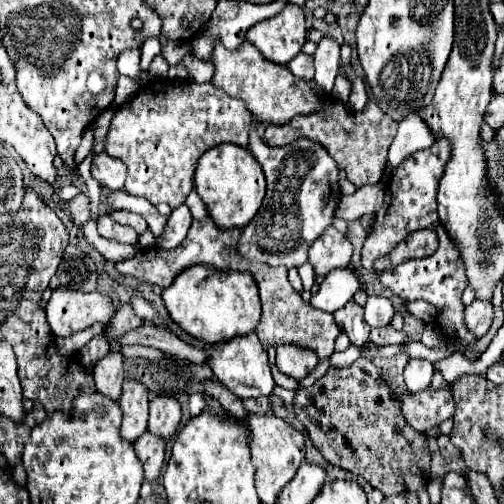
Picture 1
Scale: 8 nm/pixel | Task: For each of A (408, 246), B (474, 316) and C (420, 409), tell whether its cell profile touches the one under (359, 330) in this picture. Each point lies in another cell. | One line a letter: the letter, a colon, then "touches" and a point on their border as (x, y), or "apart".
A: apart
B: apart
C: apart

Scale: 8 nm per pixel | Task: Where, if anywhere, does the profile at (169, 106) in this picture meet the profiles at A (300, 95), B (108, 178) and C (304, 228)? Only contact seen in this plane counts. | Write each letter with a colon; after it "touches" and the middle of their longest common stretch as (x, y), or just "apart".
A: touches (234, 97)
B: touches (122, 162)
C: touches (249, 134)

